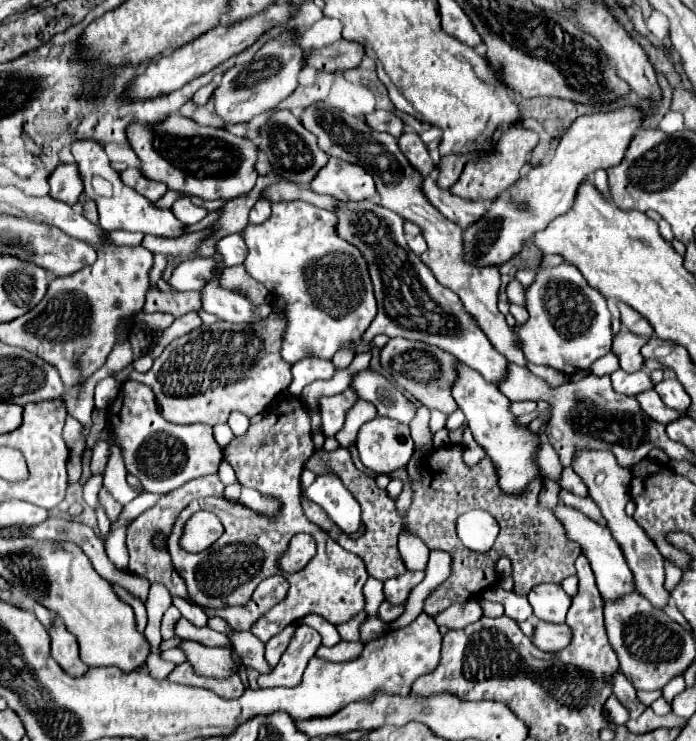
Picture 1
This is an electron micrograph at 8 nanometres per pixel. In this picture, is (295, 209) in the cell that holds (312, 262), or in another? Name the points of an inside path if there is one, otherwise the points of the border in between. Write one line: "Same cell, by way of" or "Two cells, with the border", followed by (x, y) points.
Same cell, by way of (289, 242)

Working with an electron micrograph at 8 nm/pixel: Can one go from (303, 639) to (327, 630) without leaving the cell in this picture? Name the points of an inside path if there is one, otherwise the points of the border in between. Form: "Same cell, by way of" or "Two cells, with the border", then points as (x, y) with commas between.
Two cells, with the border (300, 622), (311, 626), (311, 628), (319, 632), (321, 635), (321, 645)

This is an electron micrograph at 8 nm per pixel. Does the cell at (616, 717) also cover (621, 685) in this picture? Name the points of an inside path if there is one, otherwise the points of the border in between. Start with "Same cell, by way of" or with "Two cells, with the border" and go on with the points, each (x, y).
Two cells, with the border (613, 693), (616, 695), (616, 698), (620, 700), (620, 702), (628, 709), (629, 719)

